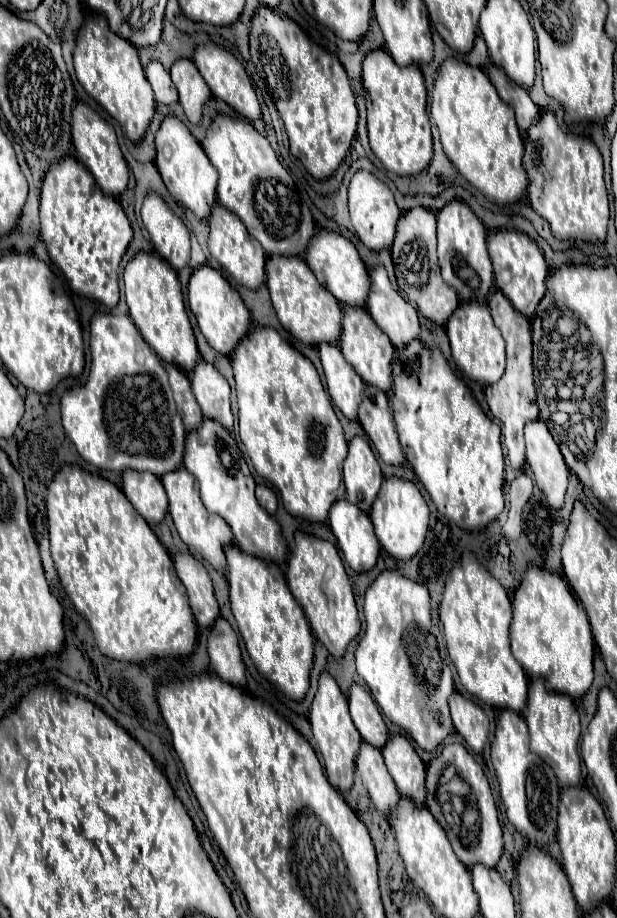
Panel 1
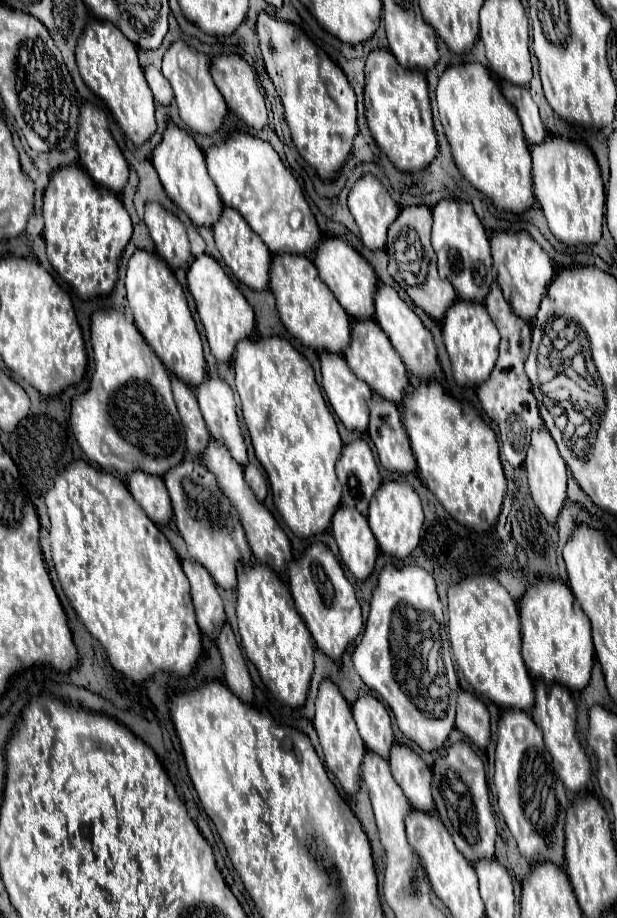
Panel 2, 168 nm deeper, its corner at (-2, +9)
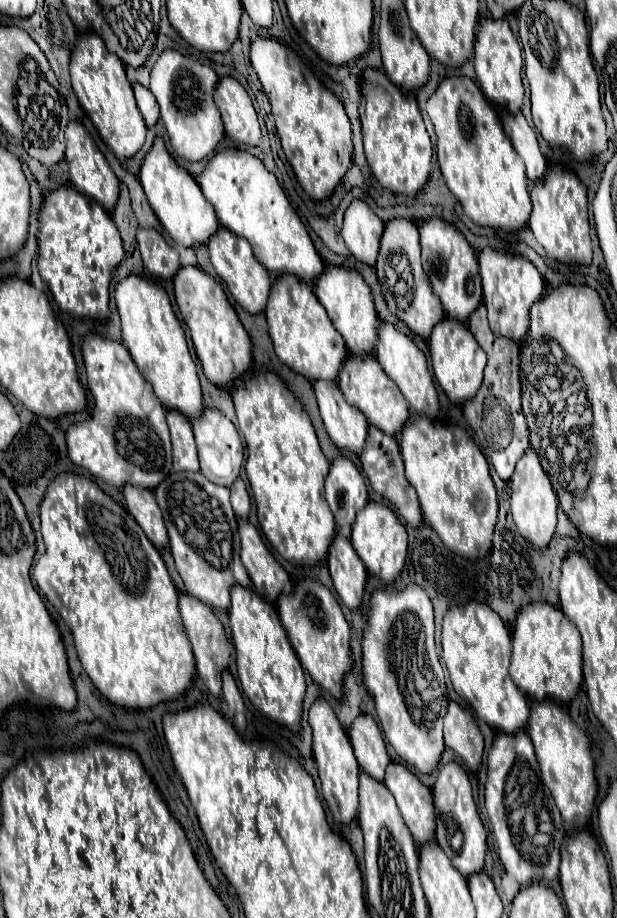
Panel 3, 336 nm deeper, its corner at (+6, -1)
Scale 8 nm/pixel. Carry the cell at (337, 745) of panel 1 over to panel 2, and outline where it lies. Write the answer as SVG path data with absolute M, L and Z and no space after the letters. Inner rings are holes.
M329 679L323 681L321 687L319 687L319 695L317 695L317 701L315 701L313 727L315 727L315 731L319 735L319 743L323 747L325 765L335 775L341 789L347 795L353 795L359 789L359 783L361 783L361 761L363 761L363 755L365 755L365 743L361 741L361 735L355 727L349 703L339 693L335 683L331 683Z

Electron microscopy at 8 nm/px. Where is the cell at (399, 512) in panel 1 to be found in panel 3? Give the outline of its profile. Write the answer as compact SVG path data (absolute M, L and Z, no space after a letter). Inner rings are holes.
M369 501L357 513L357 519L353 523L351 541L353 541L353 547L357 549L359 557L363 559L363 563L371 575L377 575L383 581L397 579L397 575L401 573L405 559L407 559L407 531L389 505Z

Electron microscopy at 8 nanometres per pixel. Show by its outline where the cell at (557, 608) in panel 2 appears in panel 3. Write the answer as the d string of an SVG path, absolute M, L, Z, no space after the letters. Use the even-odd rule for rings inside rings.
M549 603L525 605L513 629L513 653L509 675L515 685L531 699L549 697L557 703L569 703L583 685L582 640L579 629L567 619L561 609Z

